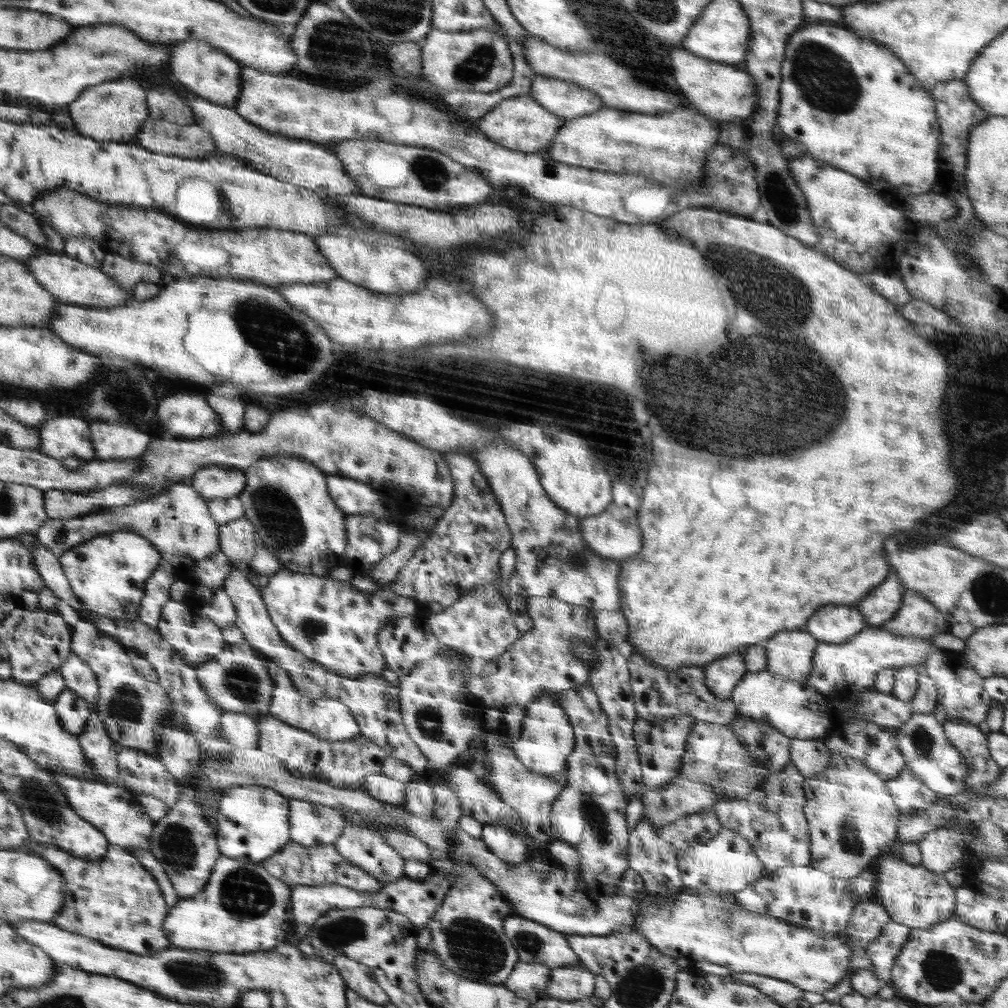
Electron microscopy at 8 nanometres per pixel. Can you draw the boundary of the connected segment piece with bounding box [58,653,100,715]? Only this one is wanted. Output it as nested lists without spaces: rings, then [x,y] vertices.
[[[70,653],[69,658],[66,662],[62,663],[58,672],[64,678],[67,689],[76,692],[82,699],[86,699],[93,710],[93,715],[97,714],[97,712],[94,712],[94,708],[96,707],[96,704],[98,704],[100,687],[98,687],[96,675],[94,675],[94,672],[87,666],[86,662],[78,658],[74,653]]]

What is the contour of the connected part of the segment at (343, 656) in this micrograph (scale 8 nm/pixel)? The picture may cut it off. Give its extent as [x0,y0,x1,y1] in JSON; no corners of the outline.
[259,569,419,676]

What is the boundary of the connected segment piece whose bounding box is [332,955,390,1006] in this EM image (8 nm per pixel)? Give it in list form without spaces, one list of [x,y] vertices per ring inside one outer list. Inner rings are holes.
[[[347,955],[337,956],[332,964],[339,969],[339,973],[350,990],[370,1002],[379,1003],[382,1006],[388,1004],[390,996],[376,982],[371,967],[364,966],[364,963],[348,958]]]

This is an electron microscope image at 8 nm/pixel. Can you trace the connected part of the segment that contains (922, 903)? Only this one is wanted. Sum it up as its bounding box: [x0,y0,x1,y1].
[872,851,955,929]

